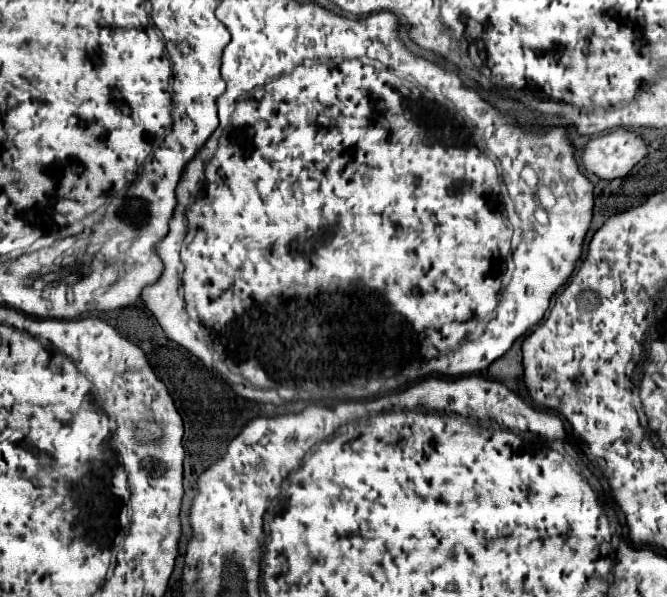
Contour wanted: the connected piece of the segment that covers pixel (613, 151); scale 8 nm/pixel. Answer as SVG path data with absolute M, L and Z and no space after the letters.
M616 129L612 133L590 139L582 163L600 179L626 177L630 169L648 155L648 141L640 133Z

